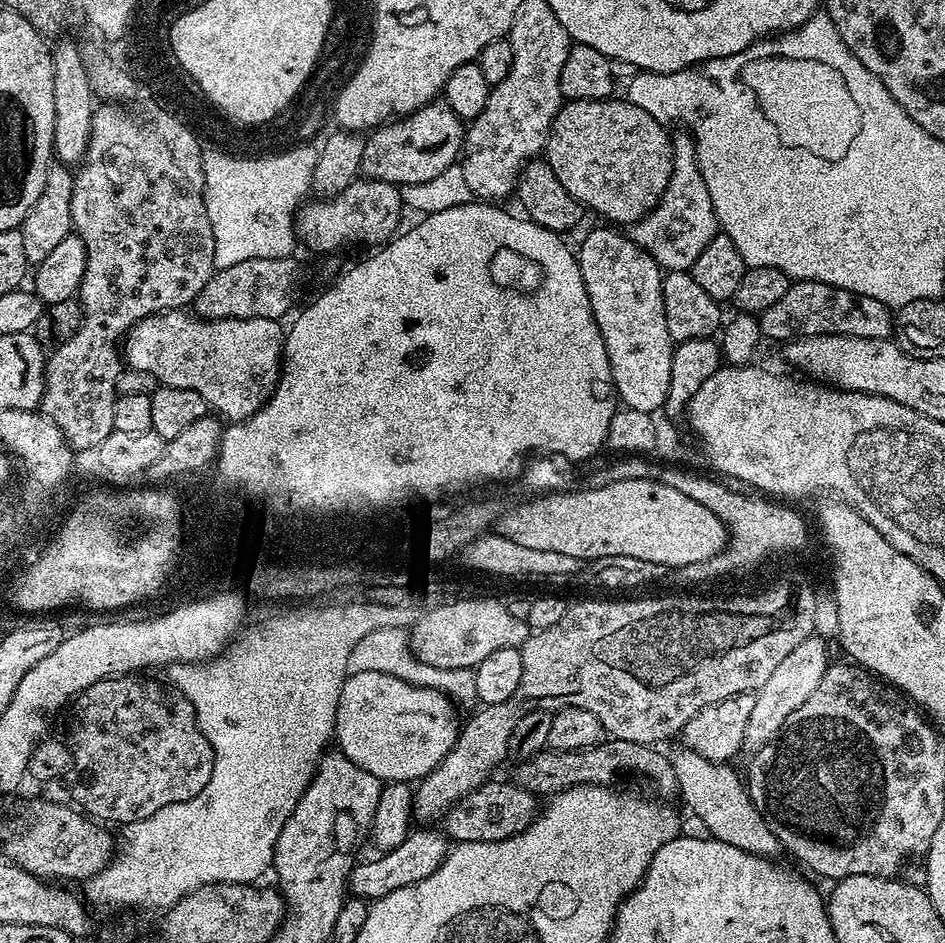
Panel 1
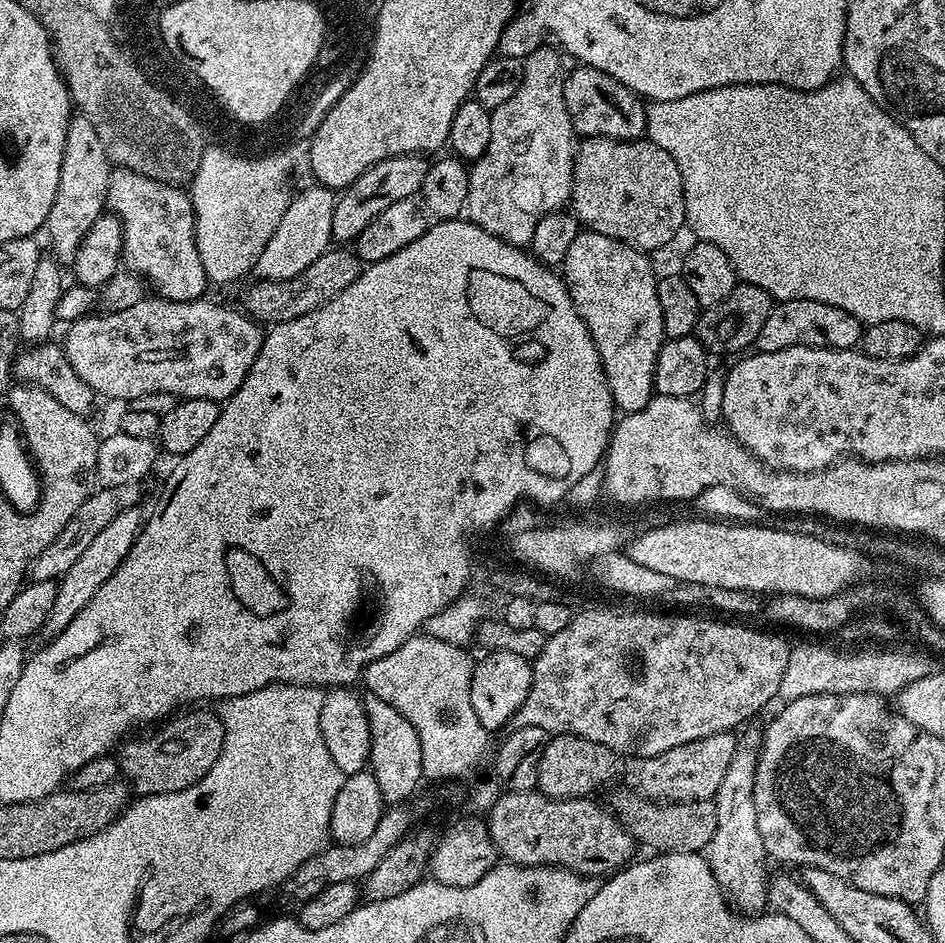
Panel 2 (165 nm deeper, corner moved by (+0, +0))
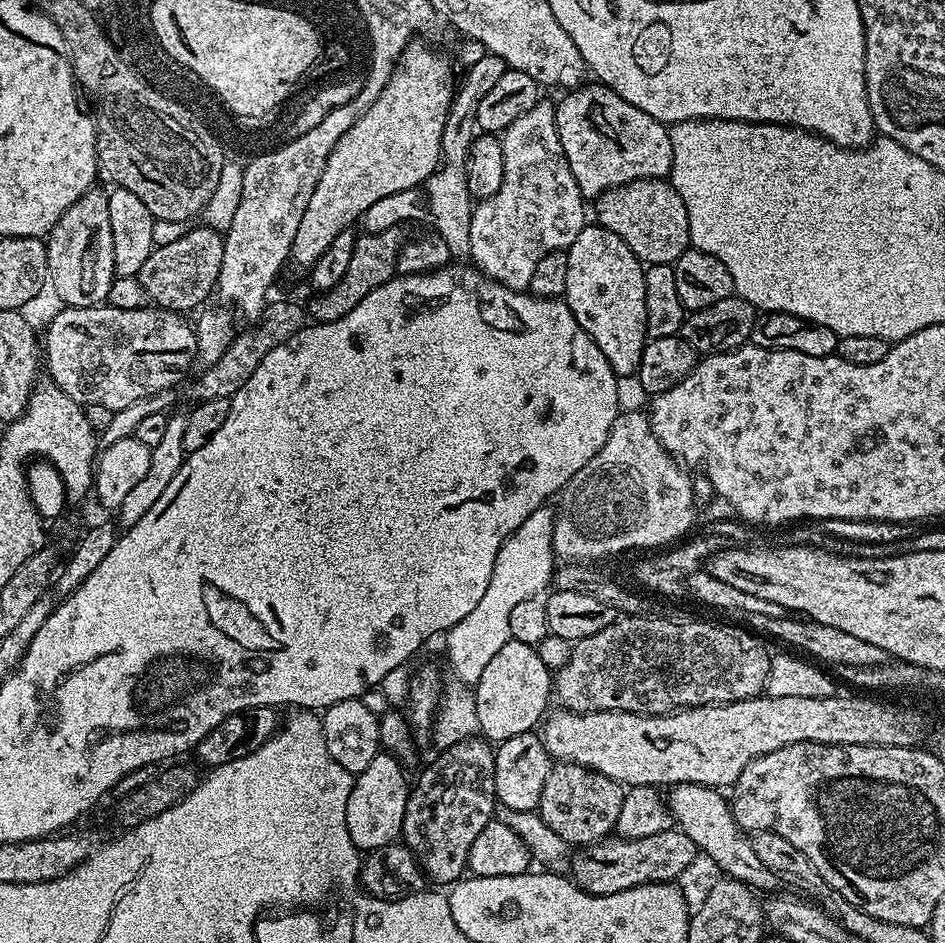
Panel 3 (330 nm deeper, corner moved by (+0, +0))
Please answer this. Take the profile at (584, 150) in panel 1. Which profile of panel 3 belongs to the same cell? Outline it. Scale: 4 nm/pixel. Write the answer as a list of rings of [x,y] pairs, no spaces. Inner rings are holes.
[[[667,179],[635,180],[603,192],[595,201],[595,223],[610,230],[630,246],[640,263],[670,264],[687,250],[692,242],[690,222],[686,218],[686,206],[678,190]]]

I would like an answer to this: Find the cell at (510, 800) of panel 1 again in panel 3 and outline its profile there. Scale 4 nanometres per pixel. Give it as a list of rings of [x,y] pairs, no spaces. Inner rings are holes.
[[[673,826],[646,838],[621,840],[605,838],[594,844],[577,847],[571,853],[571,875],[575,884],[591,896],[618,894],[643,884],[666,884],[679,881],[679,876],[695,862],[698,849],[686,834]]]

